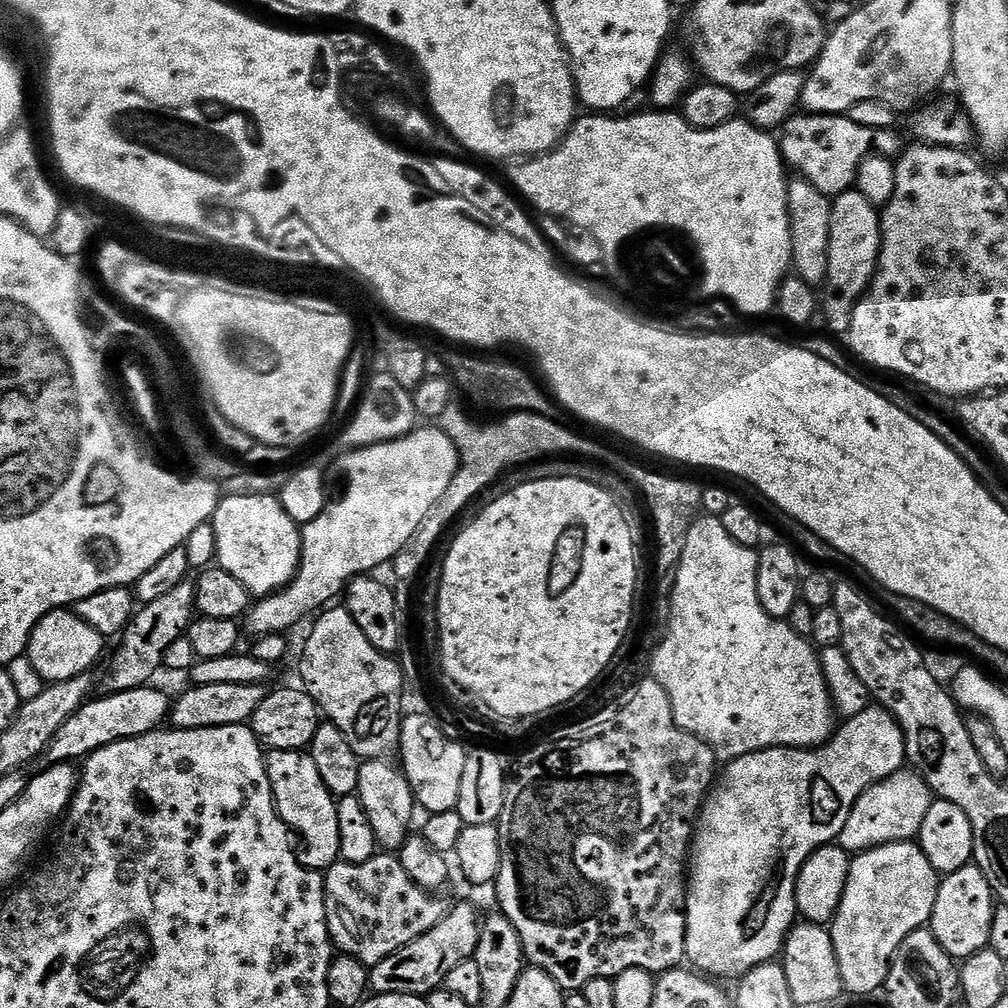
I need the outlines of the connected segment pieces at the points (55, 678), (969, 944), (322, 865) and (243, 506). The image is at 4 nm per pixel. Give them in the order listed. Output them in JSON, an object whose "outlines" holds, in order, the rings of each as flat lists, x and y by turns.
{"outlines":[[[72,610,48,612,37,624,28,639,26,655,45,682,67,682,75,676,91,673,96,659,104,652,106,638,92,626,86,626]],[[975,862,956,872,949,872,941,879,940,889,934,898,930,927,934,938,953,960,963,962,989,947,991,922,994,921,997,901,992,894,986,874]],[[269,751,266,763,276,808,289,829,299,839,300,836,304,839,305,848,301,847,298,852,301,866,313,872,323,873,340,860,337,797,332,795,326,782,322,782,322,774,318,774,318,766,314,766,314,758,307,751]],[[275,495,224,496,210,517,216,543,216,560,253,597,263,598,280,591,292,581,300,562,301,529,294,523]]]}

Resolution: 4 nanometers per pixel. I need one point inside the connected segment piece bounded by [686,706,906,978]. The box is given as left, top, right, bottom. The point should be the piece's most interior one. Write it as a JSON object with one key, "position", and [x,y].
{"position":[766,815]}

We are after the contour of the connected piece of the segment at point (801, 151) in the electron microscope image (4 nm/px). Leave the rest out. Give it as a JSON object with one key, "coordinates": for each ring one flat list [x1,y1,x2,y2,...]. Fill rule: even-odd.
{"coordinates":[[793,114,779,129,778,143,785,165,791,171,793,168,799,179,809,180,814,187,822,190,822,194,835,198,855,185,858,166,865,158,873,155,876,136,877,129,858,126,858,122,851,120,847,114]]}

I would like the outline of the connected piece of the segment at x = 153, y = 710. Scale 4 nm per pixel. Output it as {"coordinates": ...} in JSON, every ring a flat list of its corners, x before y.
{"coordinates":[[156,686,108,692,103,695,97,700,89,699,81,704,76,712,68,713,66,722,62,722,58,730,54,730,47,748,43,749,42,760,45,760,45,765,83,761,90,753,110,746,116,740,129,740,157,731,163,725,160,723,169,719,170,696,168,700,167,694,159,692]]}

